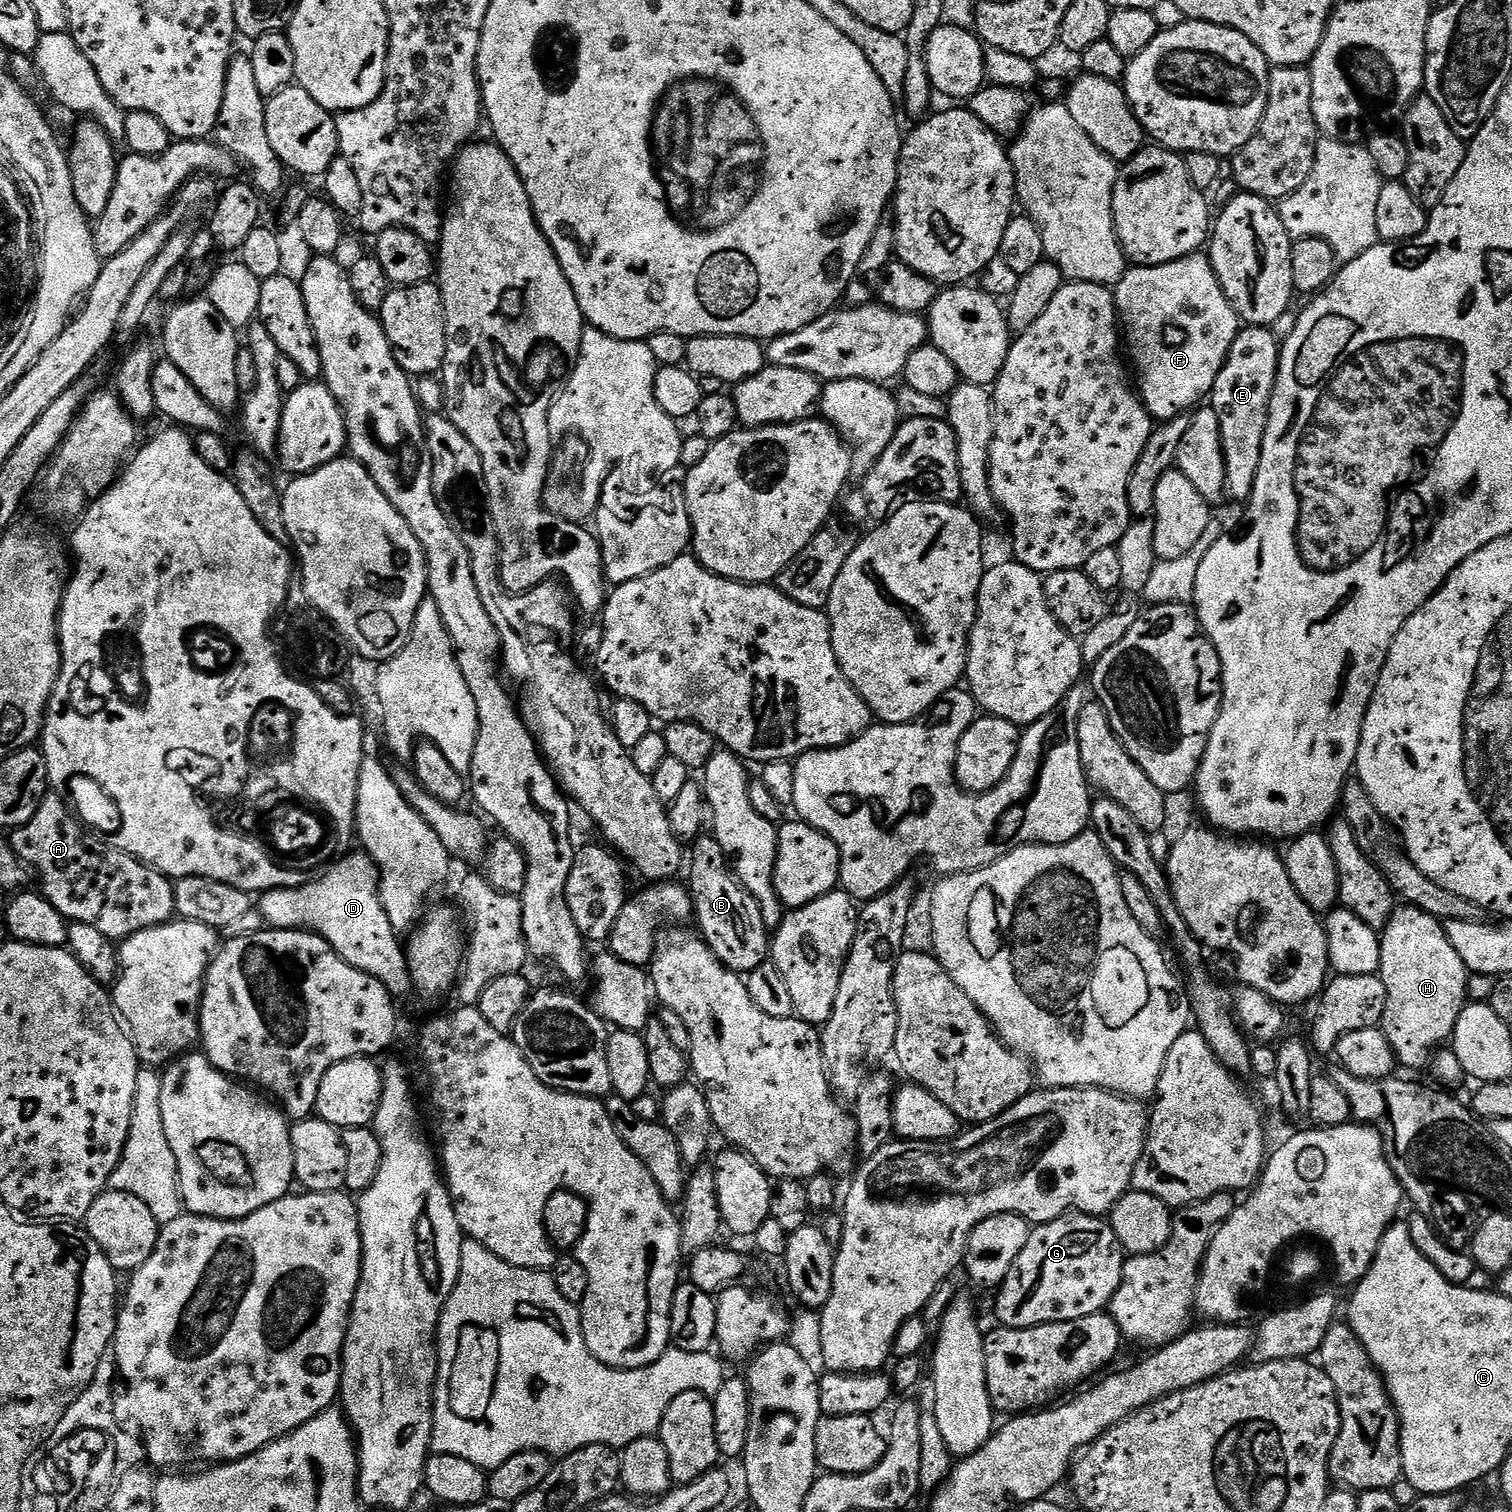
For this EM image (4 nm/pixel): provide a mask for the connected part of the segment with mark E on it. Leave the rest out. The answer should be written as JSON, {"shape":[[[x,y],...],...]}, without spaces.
{"shape":[[[1244,326],[1234,338],[1230,346],[1230,354],[1224,359],[1222,370],[1218,370],[1218,378],[1214,378],[1214,386],[1210,393],[1210,407],[1218,414],[1218,426],[1222,430],[1222,448],[1226,462],[1225,493],[1236,500],[1251,501],[1254,482],[1260,476],[1262,462],[1262,442],[1268,434],[1268,415],[1270,414],[1270,398],[1276,395],[1276,379],[1278,366],[1282,363],[1282,340],[1268,326]]]}

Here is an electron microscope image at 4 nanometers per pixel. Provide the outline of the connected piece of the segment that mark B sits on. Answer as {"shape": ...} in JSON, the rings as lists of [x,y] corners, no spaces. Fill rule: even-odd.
{"shape":[[[708,834],[701,835],[691,841],[692,853],[686,856],[686,872],[688,868],[688,880],[686,887],[692,893],[692,910],[694,921],[700,929],[699,935],[711,952],[718,957],[721,962],[732,972],[747,974],[758,966],[762,966],[770,956],[770,930],[762,922],[762,910],[748,891],[738,883],[733,869],[726,863],[723,850],[718,846],[718,842]]]}

